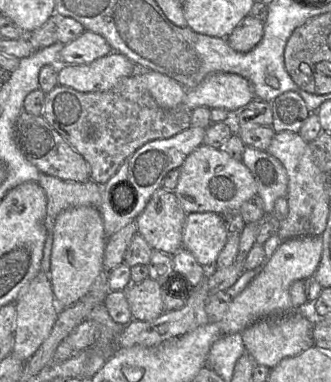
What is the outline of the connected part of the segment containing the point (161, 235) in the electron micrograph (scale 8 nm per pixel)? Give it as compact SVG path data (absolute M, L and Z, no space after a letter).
M159 188L136 217L137 232L152 249L174 255L183 248L186 215L173 190Z

